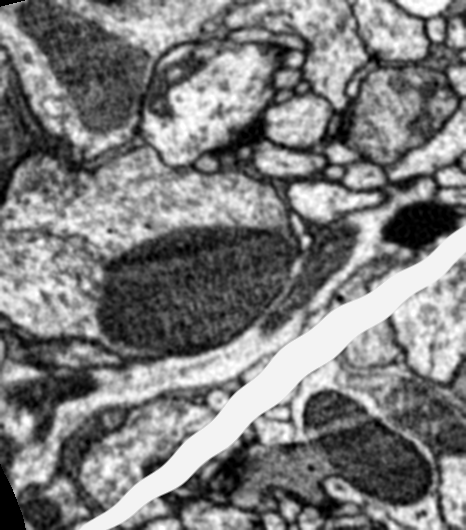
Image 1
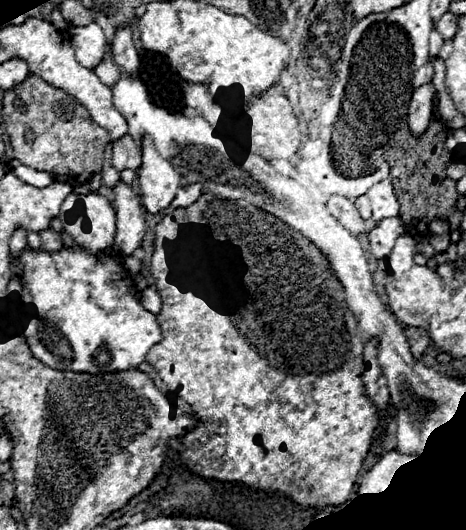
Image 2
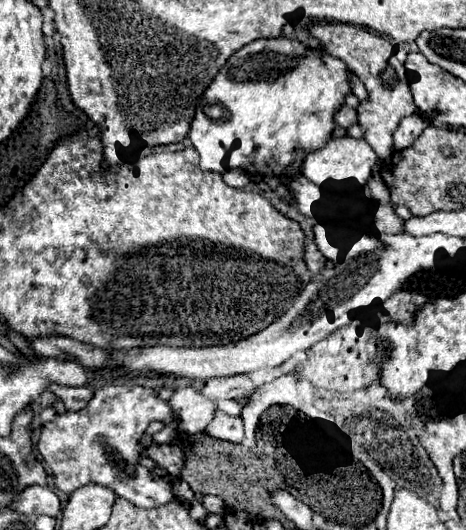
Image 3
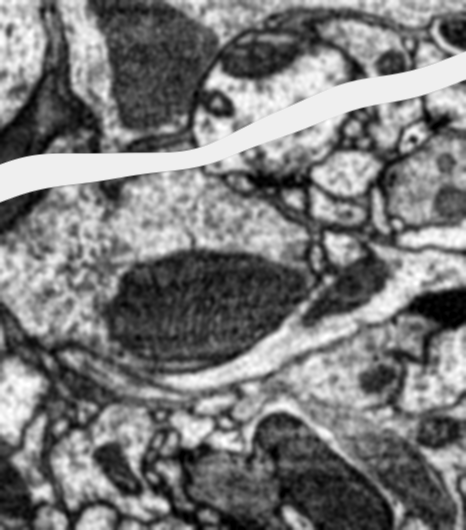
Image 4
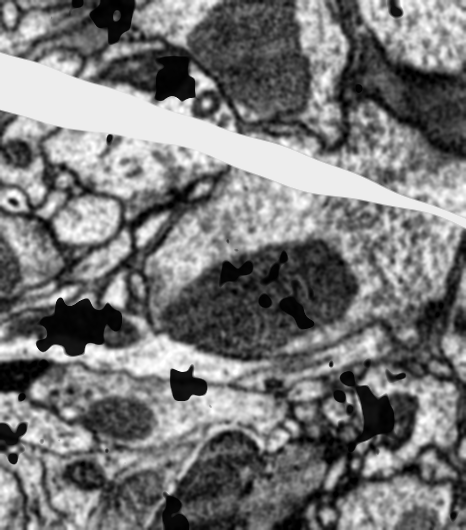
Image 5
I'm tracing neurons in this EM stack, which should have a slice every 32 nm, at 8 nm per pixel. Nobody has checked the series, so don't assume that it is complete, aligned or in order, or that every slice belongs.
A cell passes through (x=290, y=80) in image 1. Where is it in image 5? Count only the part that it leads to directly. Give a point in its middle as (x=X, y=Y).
(x=64, y=181)

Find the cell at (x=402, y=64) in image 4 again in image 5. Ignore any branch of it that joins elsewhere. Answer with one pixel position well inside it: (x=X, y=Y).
(x=20, y=165)

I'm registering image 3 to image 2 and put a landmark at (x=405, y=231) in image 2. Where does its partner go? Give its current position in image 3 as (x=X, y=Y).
(x=187, y=428)

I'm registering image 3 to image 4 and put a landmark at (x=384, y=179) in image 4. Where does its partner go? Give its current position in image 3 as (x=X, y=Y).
(x=385, y=170)

